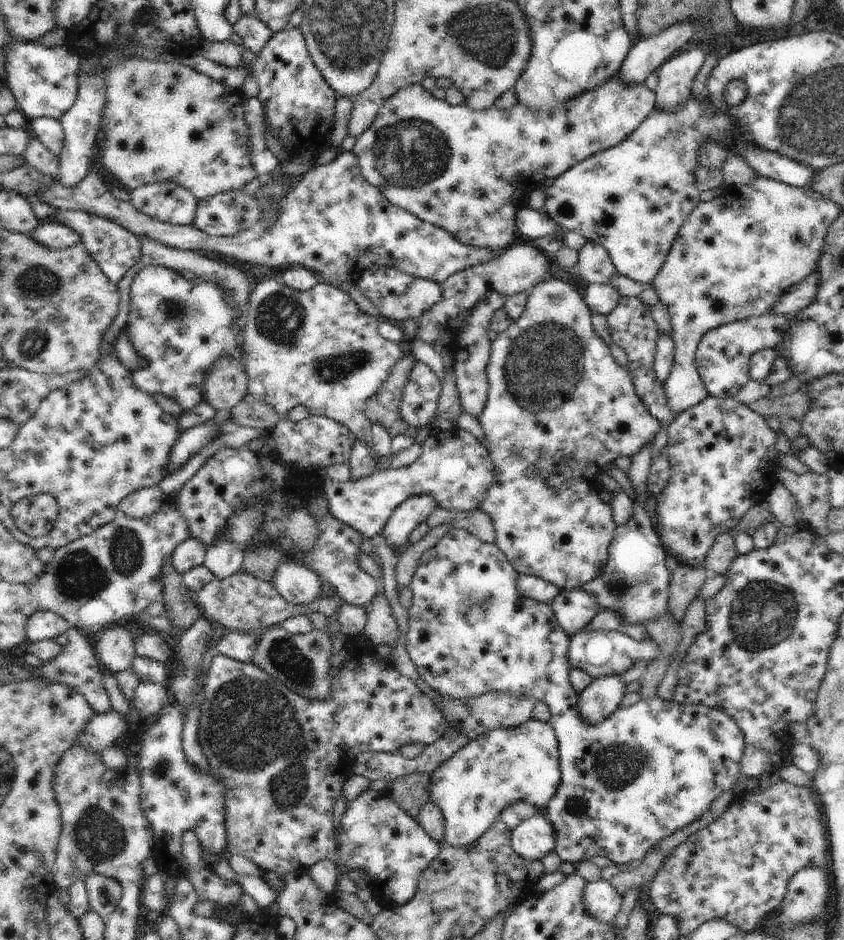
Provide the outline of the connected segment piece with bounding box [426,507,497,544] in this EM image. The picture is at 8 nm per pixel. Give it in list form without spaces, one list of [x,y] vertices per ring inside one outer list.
[[[436,507],[426,520],[430,529],[446,523],[467,530],[482,542],[490,544],[496,542],[497,532],[493,525],[493,518],[480,508],[475,511],[449,511]]]

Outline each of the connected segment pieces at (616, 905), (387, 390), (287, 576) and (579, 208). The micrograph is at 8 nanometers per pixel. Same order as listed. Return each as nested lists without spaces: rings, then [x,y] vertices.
[[[600,879],[588,882],[582,891],[583,907],[588,915],[598,922],[611,923],[620,912],[622,894],[614,888],[611,881]]]
[[[412,353],[402,355],[380,388],[366,401],[365,413],[370,424],[380,423],[391,437],[403,434],[409,427],[399,415],[399,404],[415,361]]]
[[[290,560],[280,563],[272,582],[274,588],[293,605],[309,605],[321,595],[321,580],[304,565]]]
[[[691,95],[689,101],[678,113],[667,113],[654,109],[638,128],[618,146],[599,152],[561,174],[553,184],[544,189],[546,200],[543,212],[567,231],[578,231],[588,241],[601,244],[614,263],[617,274],[623,274],[644,285],[652,284],[666,260],[670,247],[674,244],[678,231],[686,218],[698,206],[700,191],[696,184],[696,171],[700,167],[698,152],[700,142],[709,140],[728,150],[734,150],[752,167],[760,177],[774,179],[793,187],[809,186],[815,169],[779,154],[764,151],[752,143],[737,141],[732,145],[729,136],[733,133],[731,118],[715,111],[707,96],[706,104],[700,104]]]

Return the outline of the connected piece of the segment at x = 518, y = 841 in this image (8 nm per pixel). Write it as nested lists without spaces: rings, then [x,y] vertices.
[[[543,811],[533,814],[511,829],[513,849],[530,862],[541,861],[549,852],[554,851],[555,844],[555,827],[547,821]]]

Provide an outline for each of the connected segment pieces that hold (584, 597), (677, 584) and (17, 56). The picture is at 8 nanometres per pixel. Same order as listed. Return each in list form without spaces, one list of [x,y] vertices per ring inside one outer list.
[[[562,590],[550,605],[569,637],[579,633],[600,611],[597,598],[582,590]]]
[[[678,563],[673,570],[668,586],[668,611],[670,617],[682,624],[689,604],[697,597],[704,581],[708,578],[706,568],[700,565],[690,568]]]
[[[14,41],[3,46],[5,58],[5,69],[7,86],[12,91],[17,102],[17,108],[25,116],[32,120],[38,117],[52,117],[59,119],[74,104],[79,89],[78,71],[81,58],[76,54],[71,54],[66,45],[62,47],[49,48],[36,42]]]

